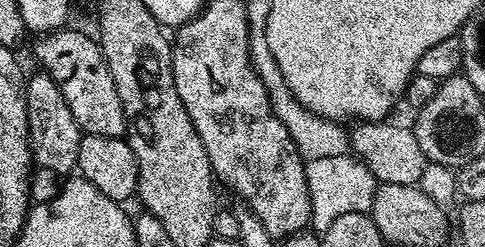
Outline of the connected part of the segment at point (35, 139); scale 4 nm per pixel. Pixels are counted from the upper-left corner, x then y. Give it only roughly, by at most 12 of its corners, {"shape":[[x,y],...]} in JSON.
{"shape":[[46,73],[25,84],[33,164],[76,166],[80,127]]}

